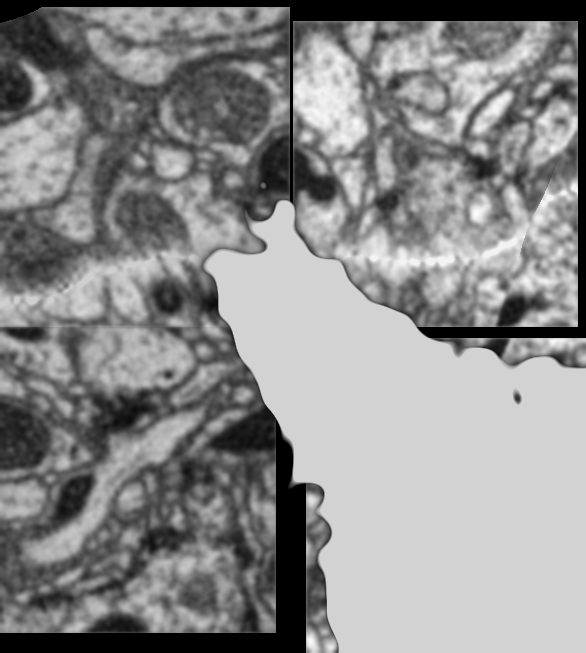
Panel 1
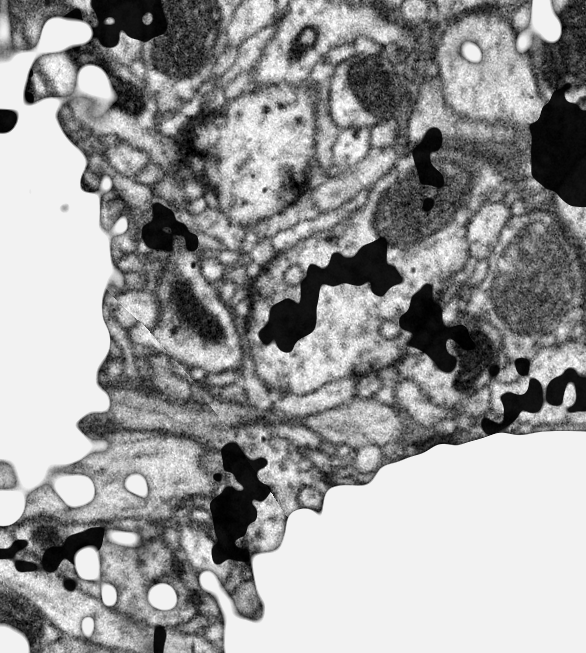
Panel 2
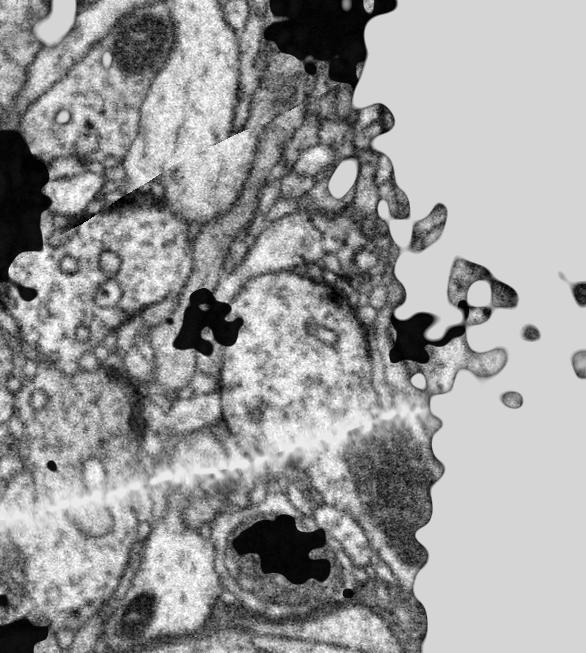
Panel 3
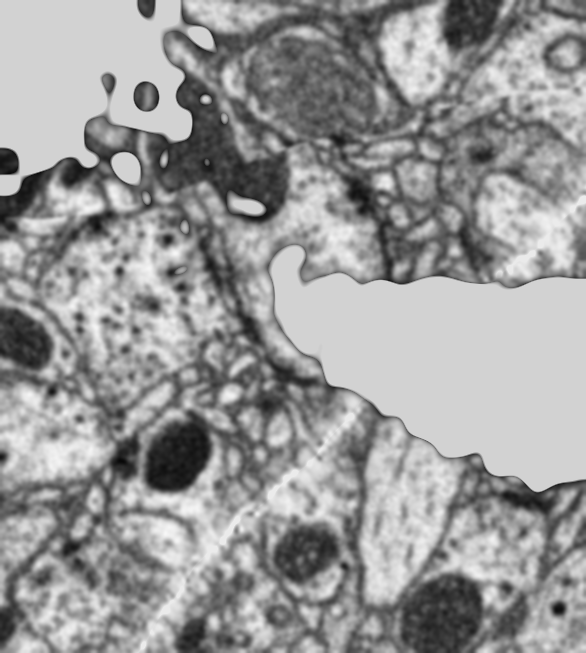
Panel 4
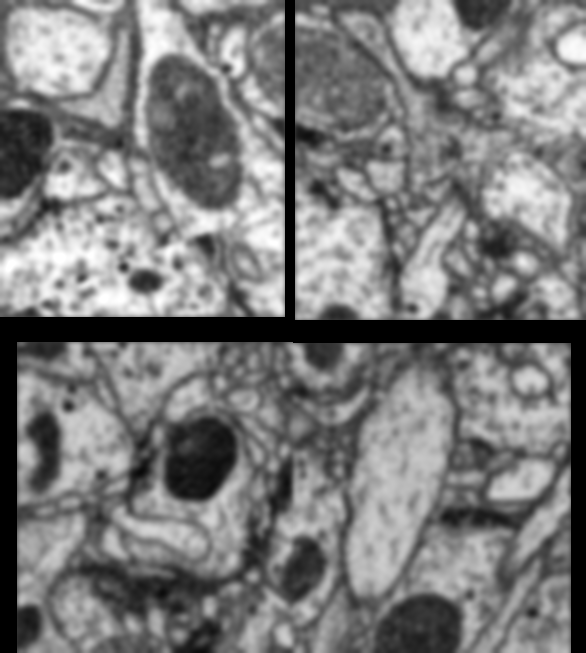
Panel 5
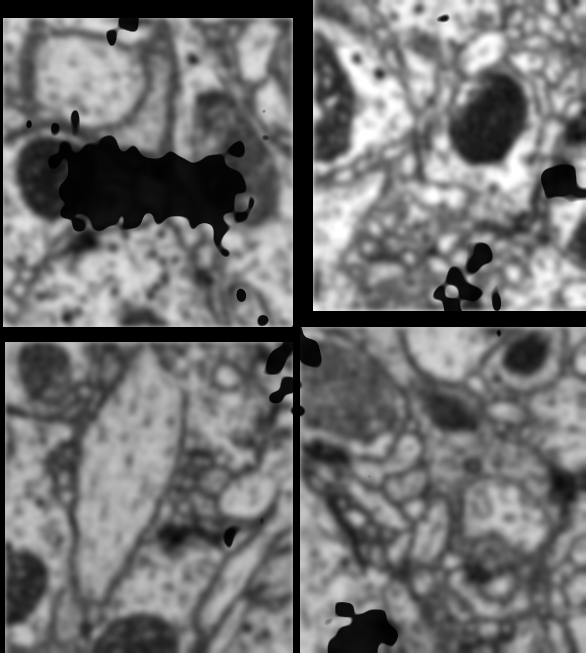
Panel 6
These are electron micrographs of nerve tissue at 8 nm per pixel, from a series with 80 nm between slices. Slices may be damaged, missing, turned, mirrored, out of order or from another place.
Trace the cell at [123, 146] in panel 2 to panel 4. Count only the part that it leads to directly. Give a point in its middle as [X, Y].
[123, 429]

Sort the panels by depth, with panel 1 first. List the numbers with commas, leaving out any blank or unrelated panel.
1, 2, 3, 4, 5, 6

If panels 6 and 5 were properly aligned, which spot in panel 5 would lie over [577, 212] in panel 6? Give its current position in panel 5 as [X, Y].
[291, 550]

